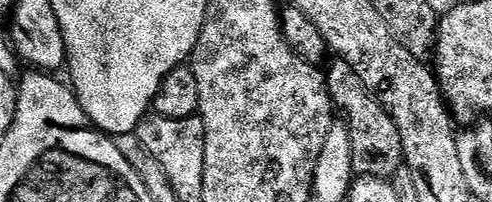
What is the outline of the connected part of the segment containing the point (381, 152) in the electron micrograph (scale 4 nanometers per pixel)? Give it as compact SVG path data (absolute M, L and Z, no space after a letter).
M340 57L333 61L335 63L331 62L325 68L324 74L335 108L341 114L342 111L346 114L344 122L350 128L355 172L362 177L394 177L404 163L396 121L392 121L392 117L383 109L374 92L366 88L364 81L360 81L360 77L356 77L348 61Z

